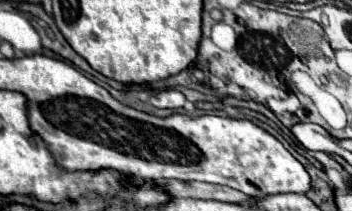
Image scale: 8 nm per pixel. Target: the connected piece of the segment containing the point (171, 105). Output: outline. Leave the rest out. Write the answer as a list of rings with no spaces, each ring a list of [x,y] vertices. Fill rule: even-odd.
[[[164,89],[150,97],[150,103],[156,107],[162,107],[162,109],[180,109],[180,107],[184,107],[184,101],[186,101],[186,97],[176,89]]]

